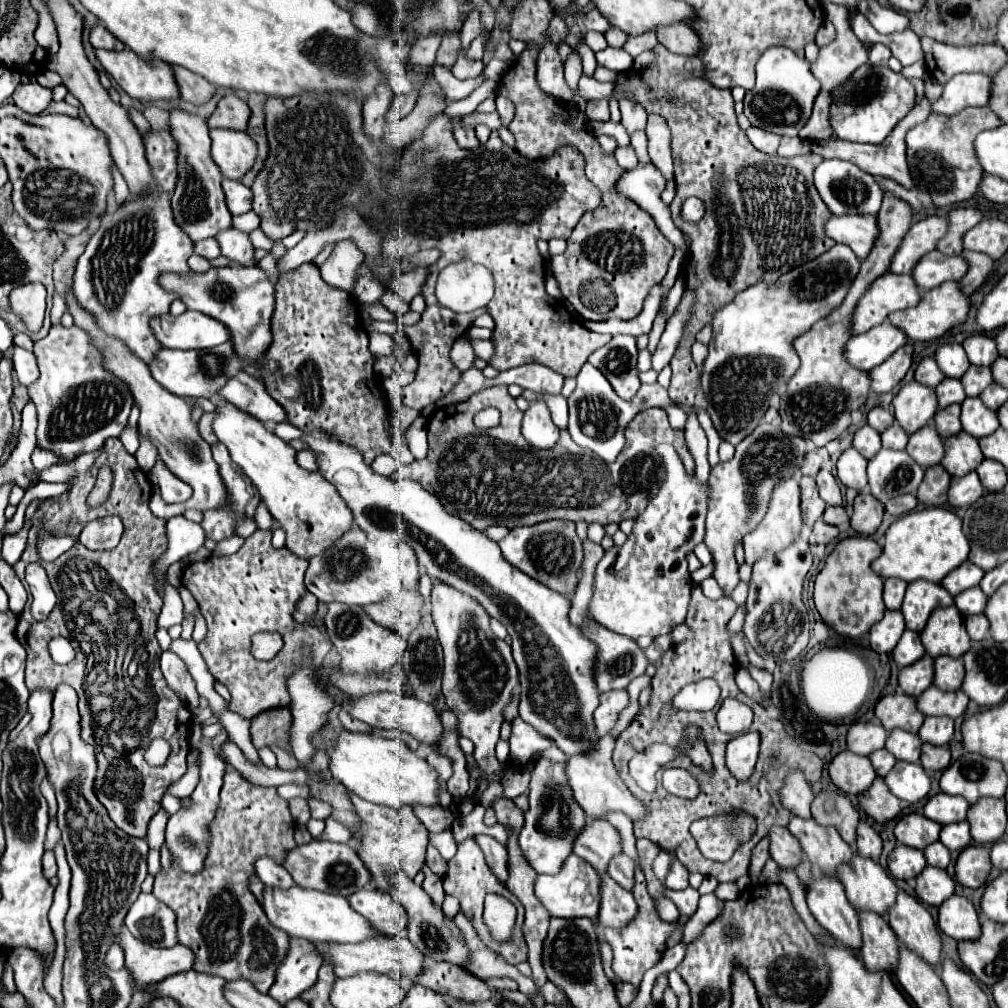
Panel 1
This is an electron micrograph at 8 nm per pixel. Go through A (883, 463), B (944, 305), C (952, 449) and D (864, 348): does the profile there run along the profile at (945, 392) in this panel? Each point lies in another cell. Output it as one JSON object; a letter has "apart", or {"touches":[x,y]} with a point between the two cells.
{"A":"apart","B":"apart","C":"apart","D":"apart"}

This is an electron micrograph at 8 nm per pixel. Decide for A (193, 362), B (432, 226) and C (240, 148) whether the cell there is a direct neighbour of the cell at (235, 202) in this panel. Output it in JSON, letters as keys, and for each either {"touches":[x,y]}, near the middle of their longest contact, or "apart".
{"A":"apart","B":{"touches":[252,198]},"C":{"touches":[232,179]}}

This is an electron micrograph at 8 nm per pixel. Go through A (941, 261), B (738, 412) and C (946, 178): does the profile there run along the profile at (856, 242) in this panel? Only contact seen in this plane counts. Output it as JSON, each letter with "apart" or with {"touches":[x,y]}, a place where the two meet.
{"A":"apart","B":{"touches":[850,248]},"C":"apart"}

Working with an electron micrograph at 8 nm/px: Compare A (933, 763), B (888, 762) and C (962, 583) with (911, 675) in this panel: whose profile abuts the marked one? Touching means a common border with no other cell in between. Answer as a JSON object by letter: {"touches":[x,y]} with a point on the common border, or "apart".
{"A":"apart","B":"apart","C":"apart"}

